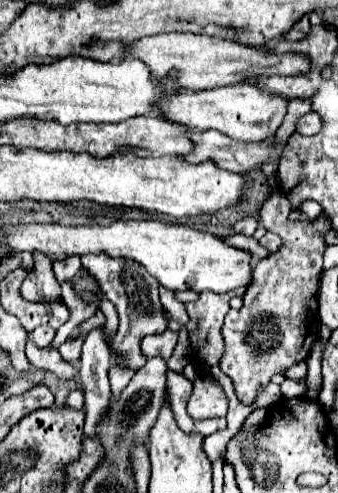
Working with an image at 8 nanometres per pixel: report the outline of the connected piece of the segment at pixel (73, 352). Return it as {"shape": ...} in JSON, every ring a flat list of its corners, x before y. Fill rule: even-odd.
{"shape":[[81,336,67,338,67,340,61,344,61,348,59,348,63,360,75,364,75,362,79,360,79,356,81,356,81,344,83,344,83,338,81,338]]}

